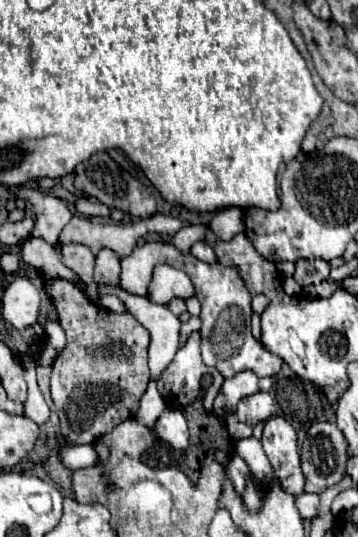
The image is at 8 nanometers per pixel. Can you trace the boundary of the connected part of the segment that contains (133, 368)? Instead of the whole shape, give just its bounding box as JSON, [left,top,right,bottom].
[46,280,148,444]

